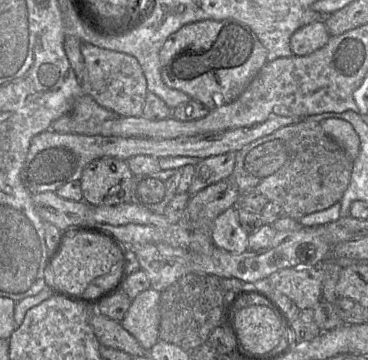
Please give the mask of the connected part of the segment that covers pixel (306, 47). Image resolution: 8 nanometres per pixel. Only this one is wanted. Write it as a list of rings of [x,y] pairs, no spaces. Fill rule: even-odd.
[[[319,19],[295,31],[290,39],[290,48],[294,55],[306,56],[323,47],[330,37],[325,19]]]

